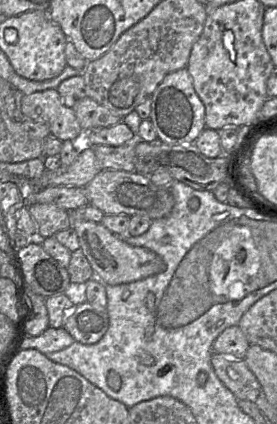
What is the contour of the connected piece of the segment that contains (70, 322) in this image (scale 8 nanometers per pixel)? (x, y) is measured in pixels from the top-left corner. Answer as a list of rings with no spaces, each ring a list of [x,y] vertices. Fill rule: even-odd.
[[[83,302],[74,306],[67,315],[63,327],[75,341],[94,344],[106,333],[108,325],[107,307]]]

